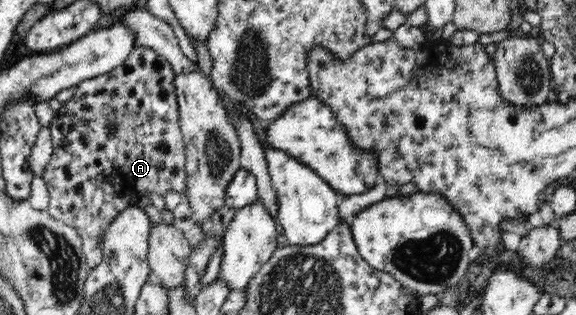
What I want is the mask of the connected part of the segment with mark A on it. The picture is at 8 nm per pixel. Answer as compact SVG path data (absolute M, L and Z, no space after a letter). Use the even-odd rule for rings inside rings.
M138 46L136 51L121 65L113 69L112 71L100 74L98 77L87 79L76 86L76 93L67 102L62 104L62 109L58 109L55 113L52 124L49 127L52 134L52 143L54 146L54 153L50 158L50 163L46 166L43 173L43 180L47 185L49 191L49 203L48 212L50 216L56 220L63 221L66 225L73 227L80 236L84 254L89 265L93 268L102 261L103 255L103 237L105 231L113 219L128 206L132 206L135 202L135 198L139 199L146 193L158 193L158 195L164 195L170 189L174 191L180 191L184 196L186 193L186 170L185 170L185 151L184 142L182 139L181 127L179 125L179 106L177 103L177 95L175 92L175 72L171 68L171 63L162 55L158 55L156 51L149 49L148 47ZM114 124L115 134L110 136L106 134L106 126Z

